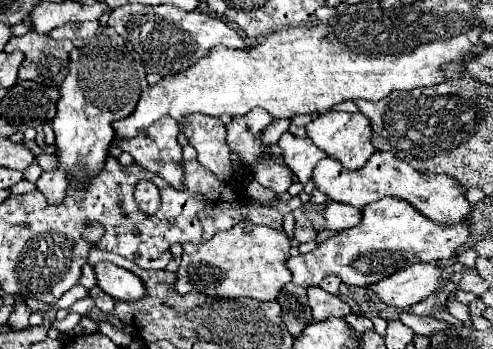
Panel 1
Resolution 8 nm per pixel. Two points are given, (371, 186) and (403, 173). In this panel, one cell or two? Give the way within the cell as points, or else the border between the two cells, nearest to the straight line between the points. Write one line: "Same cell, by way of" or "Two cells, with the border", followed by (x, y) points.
Same cell, by way of (368, 180), (395, 176)

